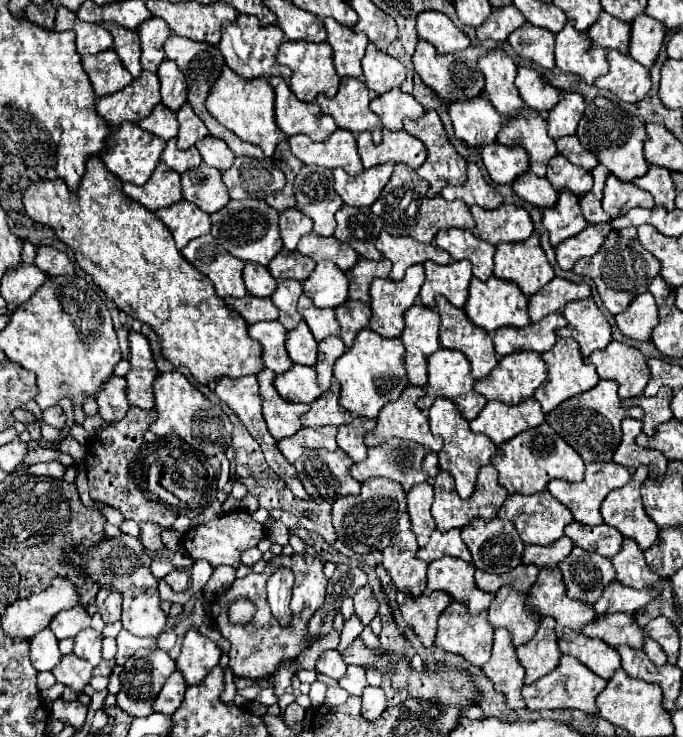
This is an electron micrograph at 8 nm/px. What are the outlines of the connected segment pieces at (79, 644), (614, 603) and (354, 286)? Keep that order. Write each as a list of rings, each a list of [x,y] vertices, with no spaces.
[[[89,627],[89,629],[81,631],[81,635],[75,637],[73,653],[87,659],[91,665],[99,665],[99,661],[101,661],[101,641],[103,641],[103,635]]]
[[[613,581],[609,587],[605,587],[601,599],[593,605],[595,615],[613,615],[613,613],[635,613],[647,601],[653,599],[653,595],[659,595],[657,591],[637,591],[631,587],[621,585],[619,581]]]
[[[359,259],[357,265],[347,273],[349,277],[349,299],[369,303],[369,285],[373,279],[385,279],[389,277],[391,263],[389,259],[381,261],[369,261],[369,259]]]

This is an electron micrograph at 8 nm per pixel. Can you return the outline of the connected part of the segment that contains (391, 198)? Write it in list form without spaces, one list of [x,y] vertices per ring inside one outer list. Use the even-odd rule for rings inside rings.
[[[399,163],[395,165],[395,171],[389,179],[389,183],[385,185],[385,189],[381,191],[379,199],[371,205],[371,211],[383,219],[383,229],[391,235],[403,237],[409,235],[413,239],[417,239],[419,243],[431,243],[437,235],[437,231],[441,229],[473,229],[475,221],[471,217],[469,207],[463,201],[445,201],[443,197],[427,197],[427,189],[429,183],[421,181],[415,177],[415,171],[405,165]]]

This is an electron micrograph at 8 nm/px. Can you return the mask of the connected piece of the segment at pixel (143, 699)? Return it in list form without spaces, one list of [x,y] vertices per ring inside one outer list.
[[[139,649],[135,655],[131,655],[121,671],[121,691],[117,693],[117,707],[127,711],[133,717],[147,717],[153,713],[151,705],[155,697],[159,695],[165,679],[175,671],[175,661],[169,657],[163,649]]]

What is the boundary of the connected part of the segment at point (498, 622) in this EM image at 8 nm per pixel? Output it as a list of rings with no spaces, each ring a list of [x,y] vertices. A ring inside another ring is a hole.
[[[501,587],[495,593],[495,599],[487,611],[487,619],[495,629],[511,631],[513,647],[529,643],[539,625],[539,617],[525,611],[525,595],[511,587]]]

